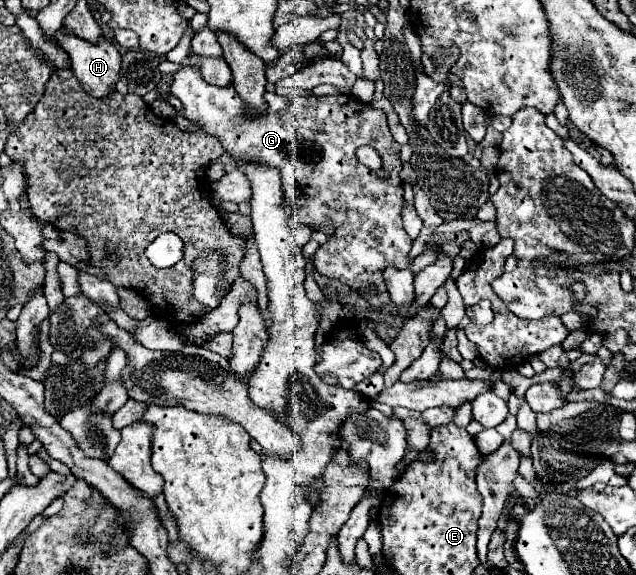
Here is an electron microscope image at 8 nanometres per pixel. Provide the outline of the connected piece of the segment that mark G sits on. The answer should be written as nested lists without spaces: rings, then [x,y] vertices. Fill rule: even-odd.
[[[197,67],[179,69],[171,93],[183,103],[183,115],[219,139],[237,165],[261,163],[279,169],[285,203],[293,211],[293,223],[303,223],[313,231],[327,225],[333,227],[335,233],[313,253],[313,265],[323,277],[337,279],[369,297],[371,283],[379,293],[385,291],[383,271],[387,267],[409,267],[407,253],[413,241],[407,237],[401,221],[399,143],[391,137],[381,109],[361,103],[353,95],[281,97],[267,93],[267,111],[263,115],[247,115],[245,103],[233,87],[207,85]],[[361,145],[369,145],[381,155],[385,171],[391,175],[389,179],[379,179],[357,161],[355,151]]]

